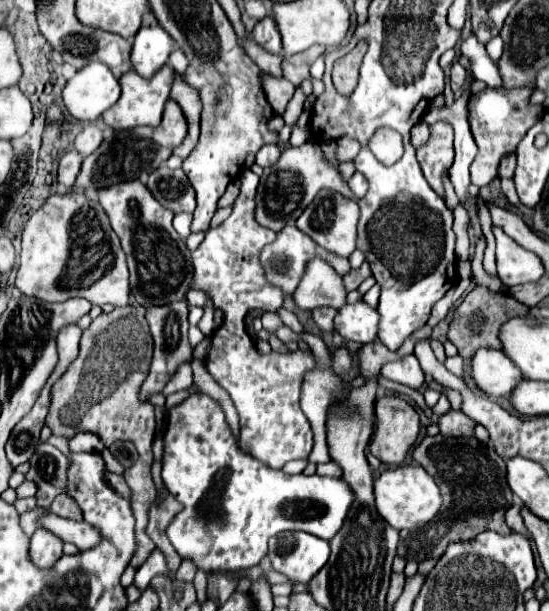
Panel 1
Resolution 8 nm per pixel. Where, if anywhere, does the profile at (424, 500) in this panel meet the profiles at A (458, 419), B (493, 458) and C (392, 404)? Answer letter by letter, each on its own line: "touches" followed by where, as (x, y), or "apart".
A: apart
B: touches (440, 493)
C: touches (393, 466)

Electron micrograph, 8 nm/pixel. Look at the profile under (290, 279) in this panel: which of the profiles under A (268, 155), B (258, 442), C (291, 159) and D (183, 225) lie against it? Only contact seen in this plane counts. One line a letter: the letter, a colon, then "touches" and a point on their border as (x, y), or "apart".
A: apart
B: touches (263, 269)
C: touches (286, 225)
D: apart

